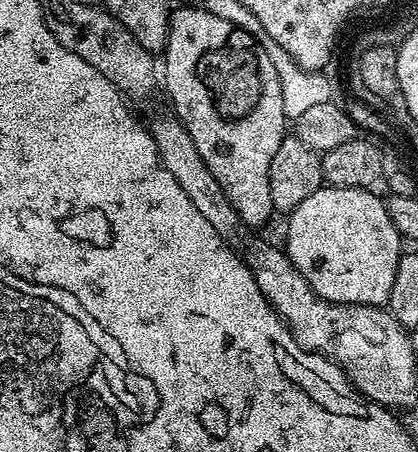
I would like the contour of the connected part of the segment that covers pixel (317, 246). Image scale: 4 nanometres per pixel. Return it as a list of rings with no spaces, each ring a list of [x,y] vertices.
[[[324,184],[286,219],[285,252],[317,296],[330,302],[386,307],[399,267],[401,236],[389,220],[386,201],[375,192]]]

